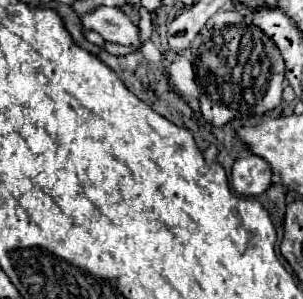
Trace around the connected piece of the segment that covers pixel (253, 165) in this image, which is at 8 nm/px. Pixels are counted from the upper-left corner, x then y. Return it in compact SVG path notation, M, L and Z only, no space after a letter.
M245 155L235 161L231 171L231 183L239 195L261 195L271 185L271 169L265 159L257 155Z

